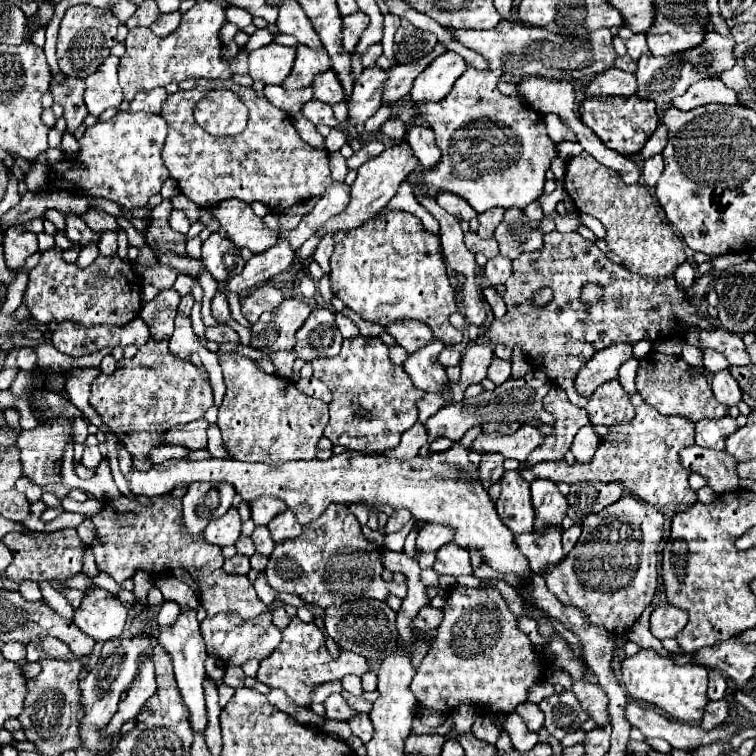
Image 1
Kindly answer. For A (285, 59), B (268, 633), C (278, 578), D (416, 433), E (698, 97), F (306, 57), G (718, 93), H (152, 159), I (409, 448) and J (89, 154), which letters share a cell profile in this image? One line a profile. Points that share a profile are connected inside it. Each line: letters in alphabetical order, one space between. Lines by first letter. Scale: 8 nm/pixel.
A
B
C
D I
E G
F
H J

